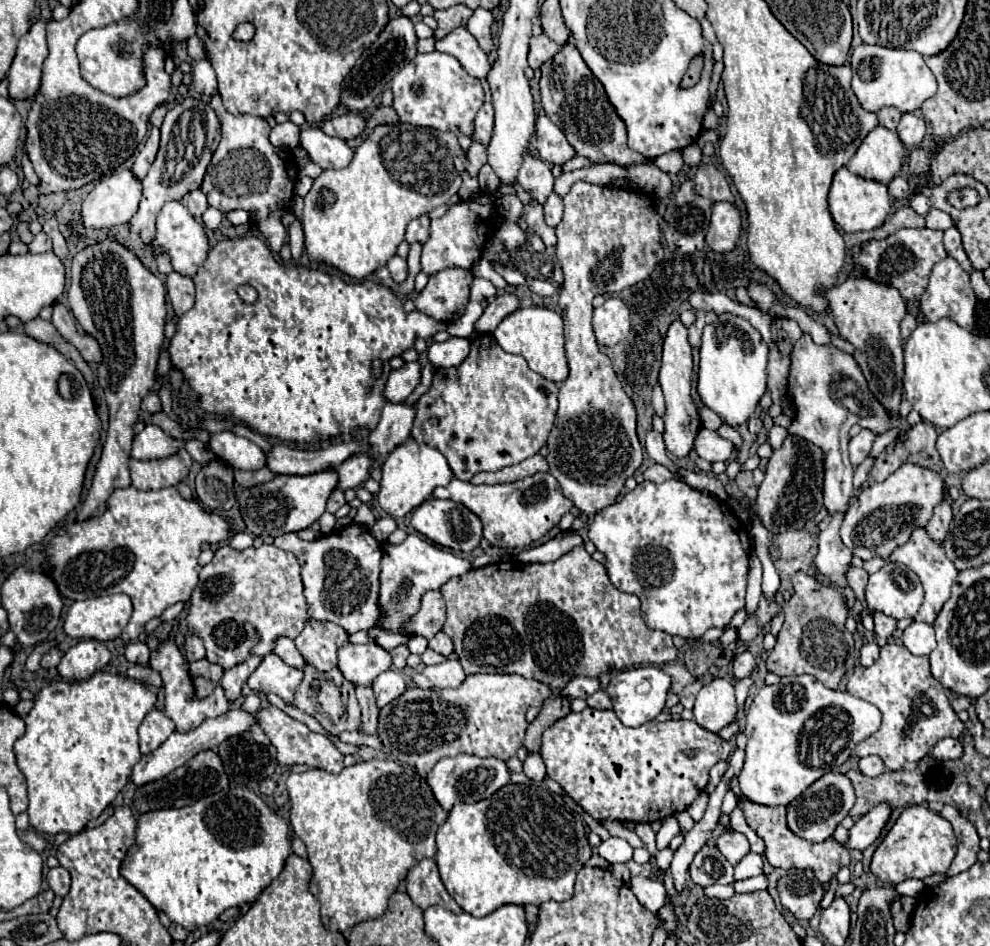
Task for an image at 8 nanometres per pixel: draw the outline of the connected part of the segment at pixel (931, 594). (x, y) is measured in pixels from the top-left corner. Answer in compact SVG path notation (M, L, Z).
M919 528L919 530L913 532L911 540L909 540L905 546L899 546L899 548L889 556L889 560L891 560L891 562L905 564L907 568L911 568L911 570L921 578L921 584L923 584L923 590L925 590L925 600L923 600L923 604L921 604L919 614L915 616L915 620L917 620L917 622L933 624L935 618L937 618L937 614L941 612L943 604L949 600L951 584L955 582L955 578L957 578L957 574L959 574L957 568L953 566L953 562L947 560L943 546L937 544L937 542L933 542L933 540L929 538L929 534L927 534L923 528Z

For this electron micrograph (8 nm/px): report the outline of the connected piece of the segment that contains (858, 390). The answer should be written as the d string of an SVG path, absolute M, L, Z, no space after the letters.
M803 334L791 352L791 368L789 368L789 400L795 408L795 416L787 432L791 436L799 436L803 440L809 440L811 444L817 444L823 450L825 456L825 480L823 480L823 508L831 516L831 524L825 532L817 536L819 552L813 560L815 568L819 568L833 586L845 588L845 572L851 564L851 552L839 538L839 528L843 522L843 514L851 506L851 498L855 494L853 488L853 470L847 454L849 444L849 428L853 424L861 424L863 428L869 428L875 435L889 430L891 426L899 426L901 430L909 430L909 424L905 418L897 416L891 418L885 408L875 400L875 396L869 392L867 382L863 378L861 368L853 360L851 354L835 348L833 344L819 346L811 340L809 334Z

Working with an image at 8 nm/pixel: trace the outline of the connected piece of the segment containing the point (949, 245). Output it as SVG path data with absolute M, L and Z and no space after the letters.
M951 226L949 230L945 230L943 244L945 244L947 254L949 254L951 258L955 258L955 260L961 264L961 268L963 268L965 272L971 274L971 272L973 272L973 266L971 266L971 262L969 262L965 250L963 250L963 246L961 246L961 234L959 234L959 230L957 230L955 226Z

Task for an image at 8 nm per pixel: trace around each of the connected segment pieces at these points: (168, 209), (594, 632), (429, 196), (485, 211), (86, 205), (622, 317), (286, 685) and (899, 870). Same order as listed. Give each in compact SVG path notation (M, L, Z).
M177 200L167 202L157 216L157 244L163 246L171 254L173 268L183 276L195 276L197 268L205 262L207 252L209 252L209 240L207 240L203 224L199 224L187 212L187 208Z
M573 548L549 564L523 564L513 560L487 564L451 578L441 586L441 594L447 604L447 620L441 630L453 640L465 674L521 674L545 682L557 696L575 676L597 678L605 672L613 674L639 664L661 666L673 662L677 656L671 636L651 630L643 622L639 598L617 590L607 576L607 568L593 560L585 548Z
M411 124L377 126L369 138L355 148L355 156L347 168L323 170L303 198L305 206L301 224L305 230L305 250L309 258L313 262L331 264L351 278L365 278L373 274L377 268L385 266L391 256L395 256L411 220L447 204L457 194L461 186L459 176L467 164L469 158L453 132L439 132Z
M475 200L459 202L455 204L443 218L437 218L431 222L431 236L423 246L421 252L421 270L425 274L435 274L443 268L463 268L469 270L475 260L481 258L483 254L483 244L485 244L485 234L479 230L481 220L493 220L493 208L481 206Z
M131 170L105 176L99 184L95 184L95 188L87 194L87 198L79 208L81 228L99 230L99 228L111 228L117 224L127 224L139 206L139 198L141 198L141 182L133 178Z
M607 298L607 302L593 312L593 330L599 346L615 346L629 336L631 314L619 298Z
M271 652L249 676L247 686L255 692L275 692L279 698L283 698L287 706L293 706L295 690L301 680L303 680L301 670L287 666L279 656Z
M909 806L901 812L901 816L893 824L893 828L885 834L881 844L875 848L875 854L871 858L871 872L873 872L873 876L877 876L885 884L899 884L899 882L909 880L909 878L923 880L931 874L945 874L949 864L955 858L955 852L957 852L955 832L953 832L951 824L941 814L931 810L931 808L925 808L925 806Z

